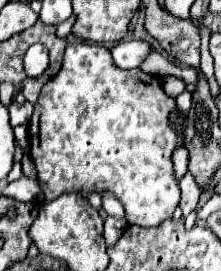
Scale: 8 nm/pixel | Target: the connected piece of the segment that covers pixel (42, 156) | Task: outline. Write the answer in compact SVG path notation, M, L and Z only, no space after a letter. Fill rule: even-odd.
M77 43L65 49L65 57L63 57L63 67L59 69L59 73L43 85L41 95L35 103L35 111L33 117L29 121L29 141L31 141L31 159L35 163L37 169L37 177L41 181L43 193L45 193L45 201L53 201L57 199L61 193L69 193L69 191L77 191L83 193L87 197L89 191L111 191L125 207L125 217L129 219L129 225L139 225L139 227L157 227L161 225L165 219L169 219L175 211L175 207L179 205L181 199L181 191L179 191L179 183L175 179L175 171L173 171L173 161L171 161L171 153L177 145L183 143L183 135L175 133L169 127L169 113L175 109L175 99L171 99L169 95L165 95L161 79L155 75L147 75L141 69L131 69L131 71L123 71L117 69L111 63L111 53L109 49L101 47L101 45L93 45L93 43Z

